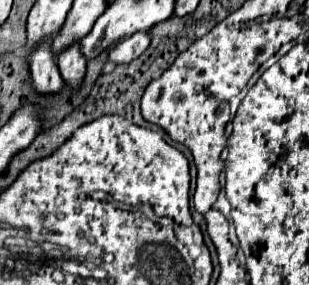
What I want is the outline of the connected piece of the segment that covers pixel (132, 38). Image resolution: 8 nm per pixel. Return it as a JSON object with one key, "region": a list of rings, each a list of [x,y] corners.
{"region":[[[133,33],[125,39],[121,39],[111,51],[109,51],[109,61],[113,63],[131,63],[133,59],[137,59],[145,49],[149,47],[149,39],[147,33]]]}

